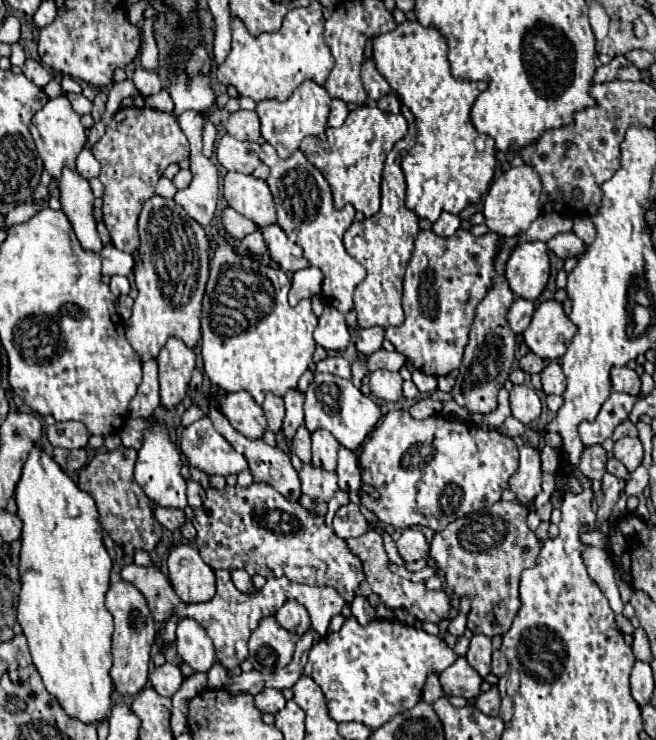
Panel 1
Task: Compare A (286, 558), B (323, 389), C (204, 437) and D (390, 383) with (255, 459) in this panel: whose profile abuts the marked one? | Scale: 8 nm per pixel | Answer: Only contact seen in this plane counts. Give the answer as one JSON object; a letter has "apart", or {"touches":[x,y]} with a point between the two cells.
{"A":{"touches":[276,490]},"B":"apart","C":{"touches":[227,440]},"D":"apart"}

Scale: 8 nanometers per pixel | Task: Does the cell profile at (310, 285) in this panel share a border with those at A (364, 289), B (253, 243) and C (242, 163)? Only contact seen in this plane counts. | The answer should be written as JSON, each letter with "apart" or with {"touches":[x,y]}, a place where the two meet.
{"A":"apart","B":"apart","C":"apart"}

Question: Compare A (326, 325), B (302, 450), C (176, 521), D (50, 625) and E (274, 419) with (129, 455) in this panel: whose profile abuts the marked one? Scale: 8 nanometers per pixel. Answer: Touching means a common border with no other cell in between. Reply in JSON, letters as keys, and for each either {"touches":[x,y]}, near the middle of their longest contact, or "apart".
{"A":"apart","B":"apart","C":{"touches":[156,517]},"D":{"touches":[94,504]},"E":"apart"}

